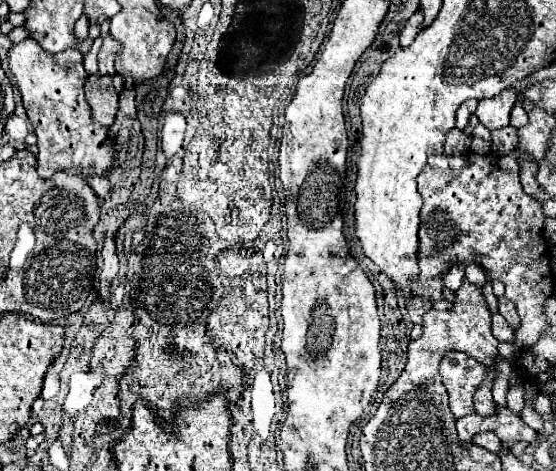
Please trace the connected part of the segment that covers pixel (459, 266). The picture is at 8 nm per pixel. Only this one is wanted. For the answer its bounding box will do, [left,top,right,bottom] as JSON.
[442,263,466,291]

